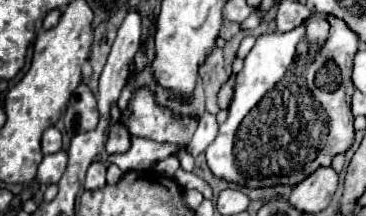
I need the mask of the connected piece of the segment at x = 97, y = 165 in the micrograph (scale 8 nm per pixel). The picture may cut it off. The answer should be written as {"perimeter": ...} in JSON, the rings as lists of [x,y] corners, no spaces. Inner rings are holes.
{"perimeter":[[[93,162],[89,166],[83,186],[87,190],[97,190],[97,188],[103,188],[105,186],[105,164],[103,162]]]}

